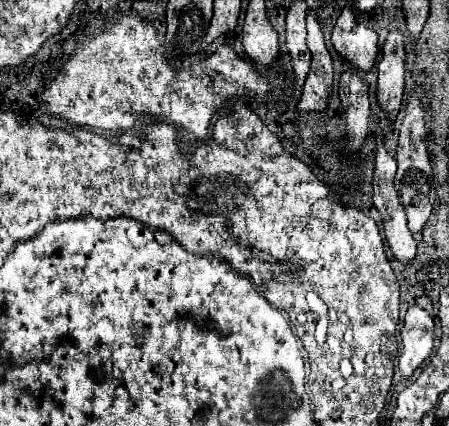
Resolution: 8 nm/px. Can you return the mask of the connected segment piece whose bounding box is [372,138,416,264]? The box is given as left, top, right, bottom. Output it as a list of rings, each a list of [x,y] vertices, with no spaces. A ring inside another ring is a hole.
[[[378,138],[376,168],[374,168],[374,180],[372,180],[374,206],[382,216],[384,236],[388,240],[390,250],[394,252],[396,260],[408,264],[416,256],[416,242],[406,226],[406,212],[394,188],[394,174],[396,174],[396,160],[392,154],[384,150],[382,138]]]

